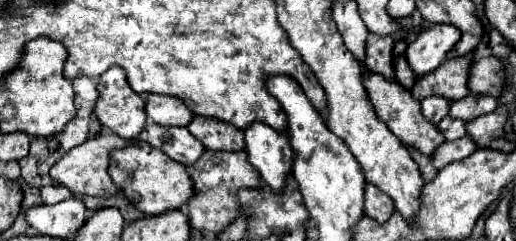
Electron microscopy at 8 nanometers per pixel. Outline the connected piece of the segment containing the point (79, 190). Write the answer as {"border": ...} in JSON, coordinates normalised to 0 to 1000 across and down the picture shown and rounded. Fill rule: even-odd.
{"border":[[[190,556],[190,564],[178,564],[171,573],[163,598],[147,606],[143,622],[136,622],[124,656],[116,656],[101,697],[97,697],[97,730],[128,772],[136,797],[143,805],[155,805],[155,813],[198,813],[198,822],[213,822],[213,813],[225,813],[233,788],[229,772],[217,755],[213,722],[209,722],[209,689],[213,689],[213,631],[221,614],[240,614],[248,598],[264,598],[271,589],[267,581],[236,581],[233,564],[225,556]]]}

